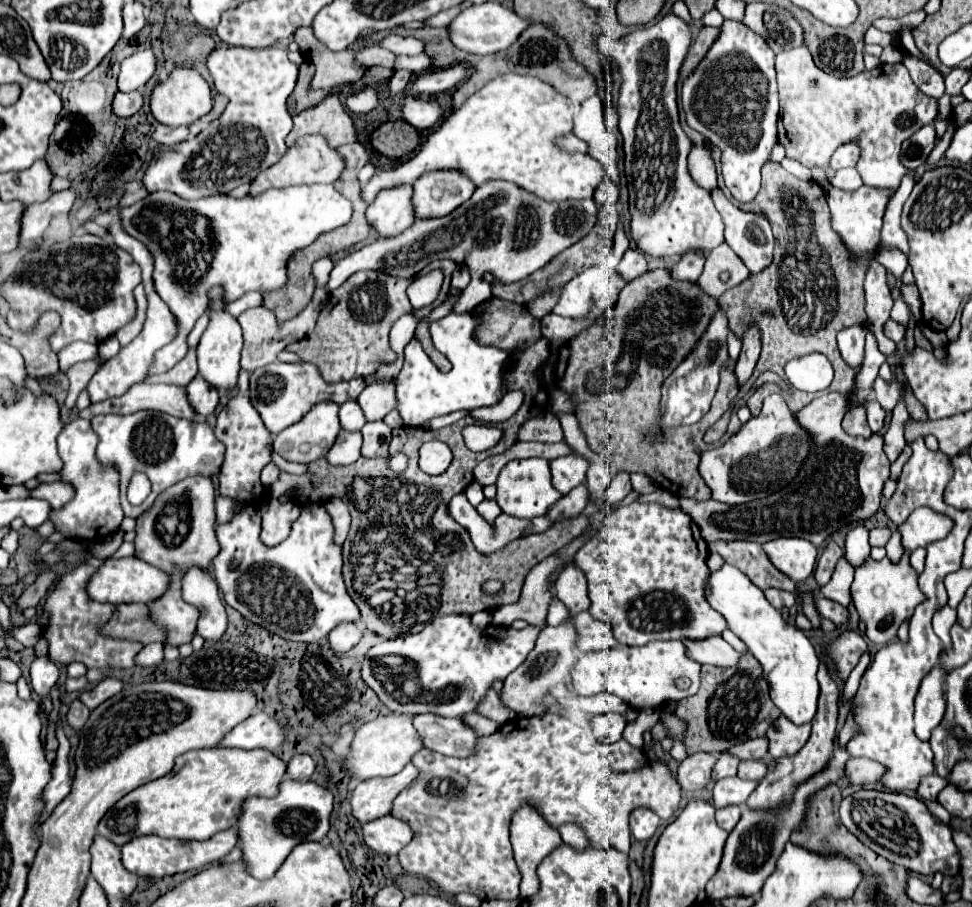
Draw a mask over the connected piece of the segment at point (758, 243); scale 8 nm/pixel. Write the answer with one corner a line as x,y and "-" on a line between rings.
719,188
712,191
712,199
714,199
714,205
720,213
724,225
726,225
726,243
732,247
732,251
744,261
744,265
750,269
750,273
758,273
762,271
764,267
770,265
772,261
772,249
774,249
774,237
772,237
772,231
770,231
770,223
766,217
762,215
756,215
756,213
750,213
750,211
742,211
738,209
736,205
732,205
726,195
720,191

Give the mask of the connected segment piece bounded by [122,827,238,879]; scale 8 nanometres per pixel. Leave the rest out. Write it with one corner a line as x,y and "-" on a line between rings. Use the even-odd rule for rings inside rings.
236,827
220,831
208,841
178,841
178,839
162,839
158,835
150,835
150,837
146,835
146,837
136,837
122,847
122,863
130,873
136,873
140,877
160,879
174,873
204,869
208,863
216,863
222,857
226,857
236,843
238,843

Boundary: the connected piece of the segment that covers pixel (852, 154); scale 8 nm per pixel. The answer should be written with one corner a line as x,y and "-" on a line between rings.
850,141
850,143
844,143
840,149
836,149
836,153
832,155
830,159
830,167
834,171
846,167
846,165
852,165
852,163
858,163
858,157
860,157
860,147
856,141

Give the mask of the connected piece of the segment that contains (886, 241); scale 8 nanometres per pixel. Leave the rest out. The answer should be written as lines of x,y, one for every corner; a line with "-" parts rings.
910,169
910,173
902,179
900,189
892,193
892,199
888,201
888,207
884,213
884,227
882,227
882,237
880,237
882,249
898,249
906,257
908,257
908,237
904,235
900,227
900,211
912,187
914,187
914,169

